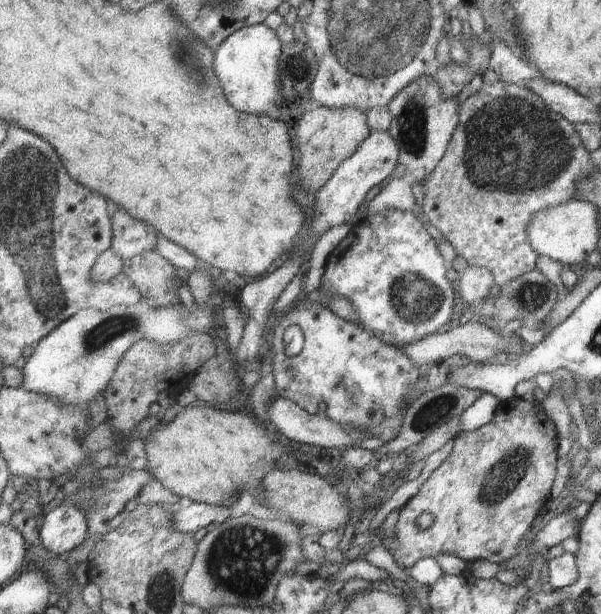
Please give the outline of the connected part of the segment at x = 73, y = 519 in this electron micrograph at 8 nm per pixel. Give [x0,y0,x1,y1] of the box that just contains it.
[39,501,89,557]

